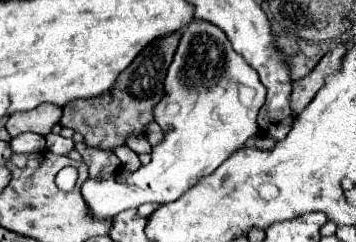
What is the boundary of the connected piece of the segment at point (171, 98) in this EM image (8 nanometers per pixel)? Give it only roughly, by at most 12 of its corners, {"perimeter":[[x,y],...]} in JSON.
{"perimeter":[[214,23],[180,37],[134,173],[82,185],[94,219],[170,203],[258,131],[266,87]]}

